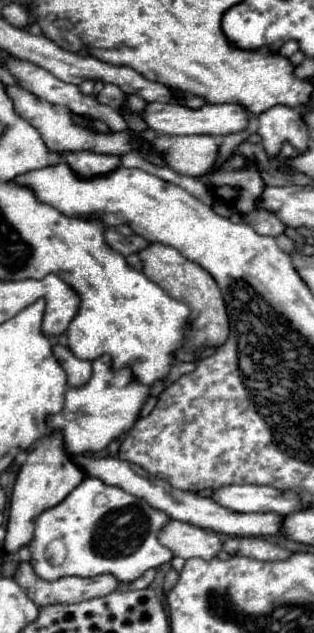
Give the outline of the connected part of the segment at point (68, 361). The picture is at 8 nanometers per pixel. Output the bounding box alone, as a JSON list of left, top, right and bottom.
[55,345,91,387]

